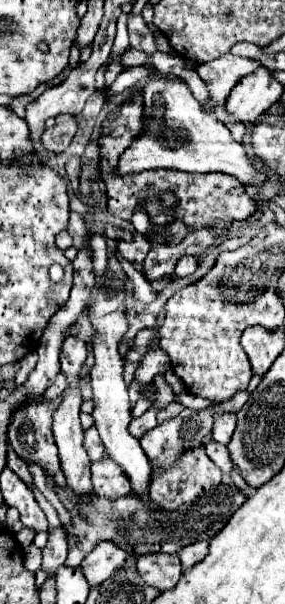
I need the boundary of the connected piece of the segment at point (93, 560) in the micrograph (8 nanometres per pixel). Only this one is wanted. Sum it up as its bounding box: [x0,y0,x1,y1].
[81,542,127,588]

